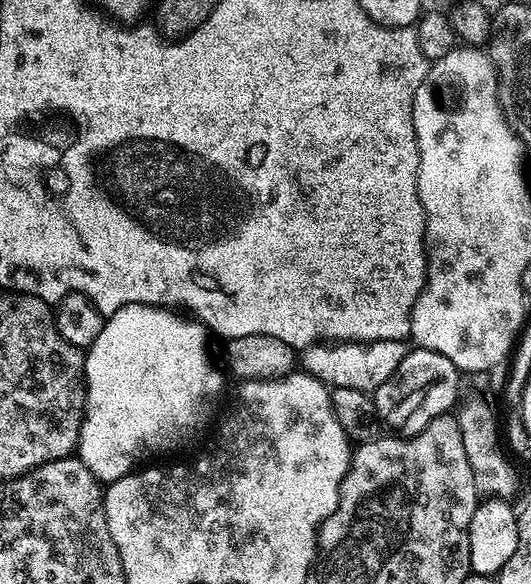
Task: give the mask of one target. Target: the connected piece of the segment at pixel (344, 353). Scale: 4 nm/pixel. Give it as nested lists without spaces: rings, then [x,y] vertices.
[[[369,340],[367,342],[321,342],[303,349],[303,371],[309,376],[327,384],[329,389],[345,388],[346,390],[362,390],[375,394],[378,386],[398,370],[402,358],[410,350],[409,345],[402,340]]]

